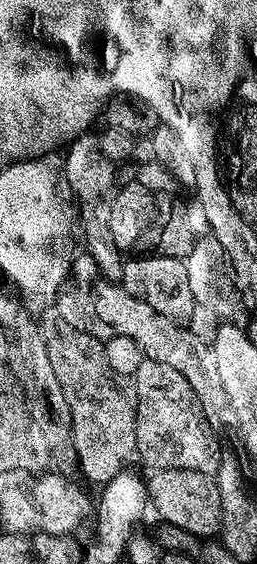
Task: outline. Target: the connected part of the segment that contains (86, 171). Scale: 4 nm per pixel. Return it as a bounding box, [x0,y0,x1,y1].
[60,133,124,285]

